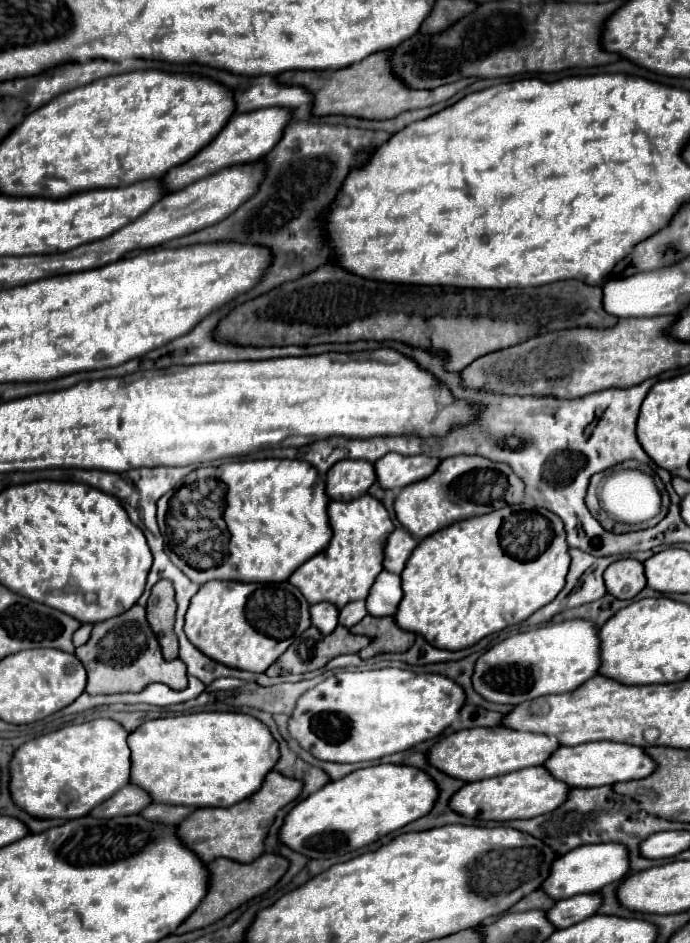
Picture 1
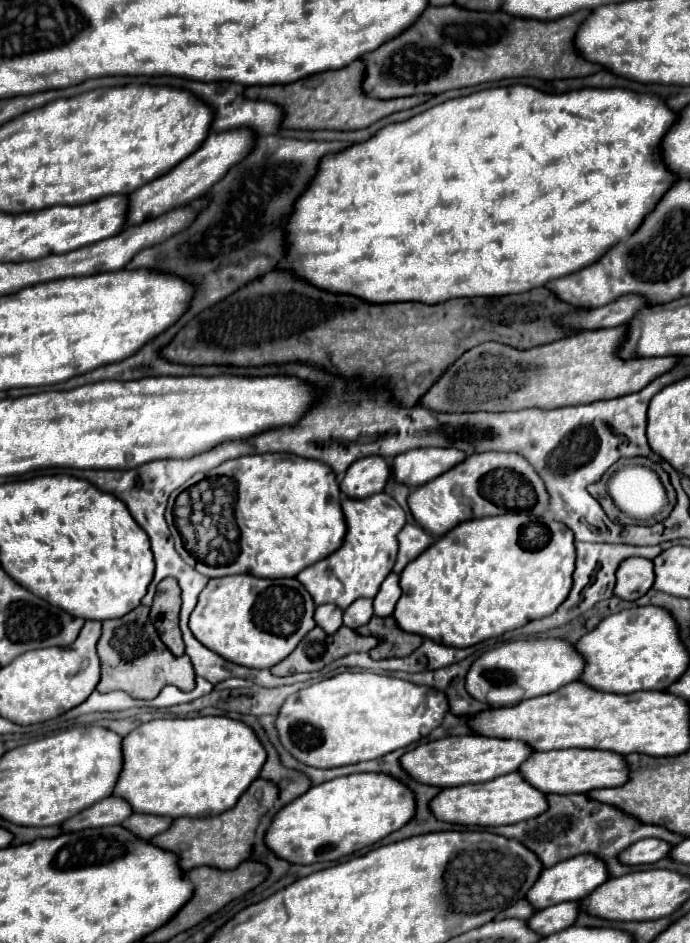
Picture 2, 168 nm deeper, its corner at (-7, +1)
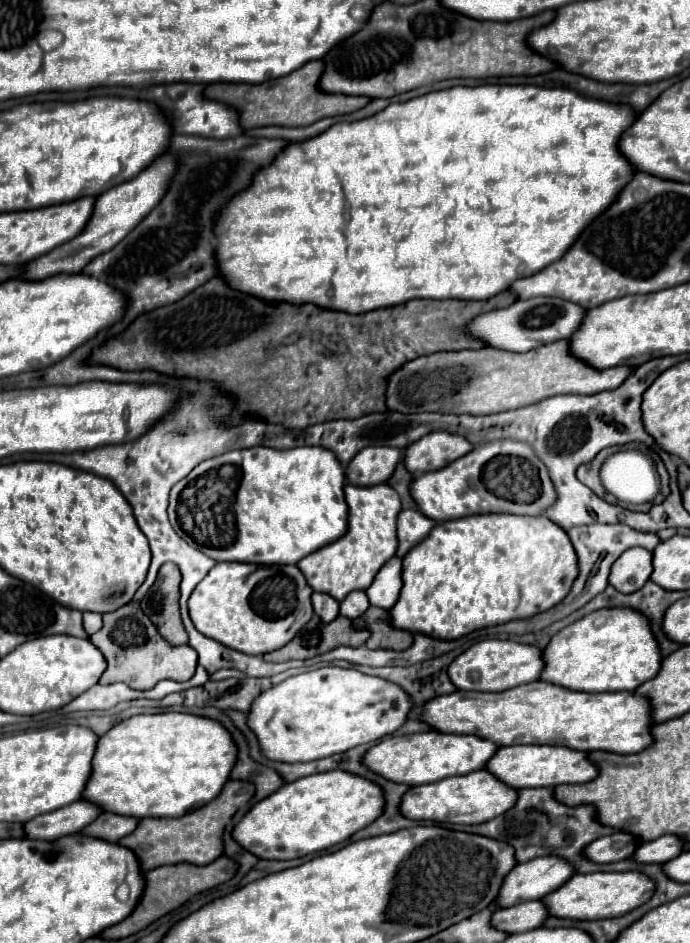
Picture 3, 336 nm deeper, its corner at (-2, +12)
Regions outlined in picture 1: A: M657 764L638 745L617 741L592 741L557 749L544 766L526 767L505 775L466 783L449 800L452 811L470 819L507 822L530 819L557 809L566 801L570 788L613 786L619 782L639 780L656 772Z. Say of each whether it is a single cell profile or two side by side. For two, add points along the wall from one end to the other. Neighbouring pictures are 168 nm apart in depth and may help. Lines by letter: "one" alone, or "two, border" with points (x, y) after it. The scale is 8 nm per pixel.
A: two, border (544, 765), (554, 776), (564, 781), (570, 787)

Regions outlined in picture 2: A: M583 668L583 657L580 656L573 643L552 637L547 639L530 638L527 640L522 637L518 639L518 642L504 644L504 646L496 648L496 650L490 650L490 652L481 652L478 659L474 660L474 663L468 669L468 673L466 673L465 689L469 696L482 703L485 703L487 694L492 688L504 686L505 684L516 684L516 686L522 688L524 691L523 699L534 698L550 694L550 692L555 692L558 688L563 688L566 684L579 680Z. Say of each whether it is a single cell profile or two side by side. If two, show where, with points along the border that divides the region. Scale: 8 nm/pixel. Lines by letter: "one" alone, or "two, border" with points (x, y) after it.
A: one

